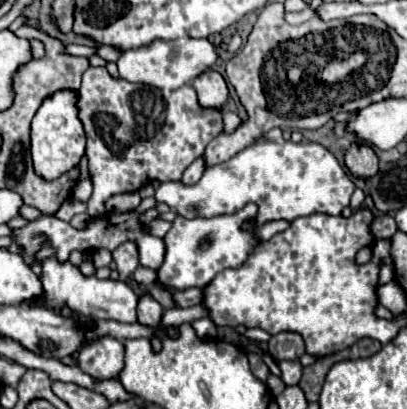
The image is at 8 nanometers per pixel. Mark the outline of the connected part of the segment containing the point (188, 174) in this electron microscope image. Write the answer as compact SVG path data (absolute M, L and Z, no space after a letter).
M197 157L187 169L185 169L185 173L183 173L183 177L181 177L181 181L185 183L185 185L193 185L195 181L199 181L199 177L203 175L203 171L205 171L205 159L203 157Z

